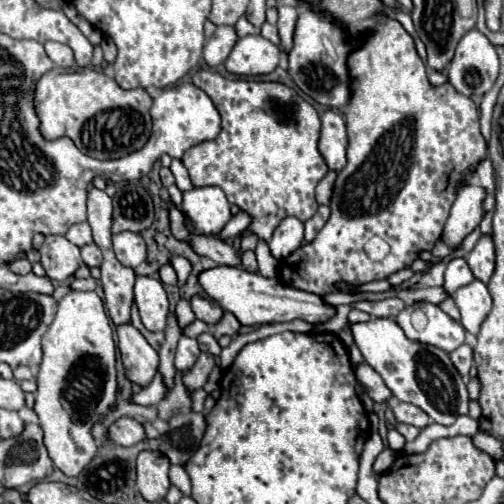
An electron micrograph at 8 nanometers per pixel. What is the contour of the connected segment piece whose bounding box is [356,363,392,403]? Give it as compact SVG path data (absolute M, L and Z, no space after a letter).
M362 363L356 369L356 377L358 381L364 385L366 393L376 401L376 403L388 403L392 399L392 391L388 391L386 383L382 381L382 377L366 363Z

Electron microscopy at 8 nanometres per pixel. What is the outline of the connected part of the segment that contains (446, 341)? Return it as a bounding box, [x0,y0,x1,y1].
[396,301,466,353]

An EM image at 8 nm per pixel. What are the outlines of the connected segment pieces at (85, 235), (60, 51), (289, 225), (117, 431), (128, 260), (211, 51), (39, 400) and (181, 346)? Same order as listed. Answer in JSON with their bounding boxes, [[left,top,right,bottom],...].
[[66,221,92,247],[44,41,76,67],[268,217,304,259],[106,417,146,447],[112,231,146,267],[204,25,238,67],[34,291,116,477],[176,335,200,371]]

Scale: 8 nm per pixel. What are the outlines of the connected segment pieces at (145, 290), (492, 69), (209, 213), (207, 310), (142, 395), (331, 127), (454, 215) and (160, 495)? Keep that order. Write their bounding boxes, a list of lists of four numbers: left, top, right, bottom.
[[134,277,170,331],[448,29,500,95],[184,187,230,235],[192,297,224,325],[132,373,166,405],[318,109,348,171],[442,185,484,249],[138,451,170,501]]

